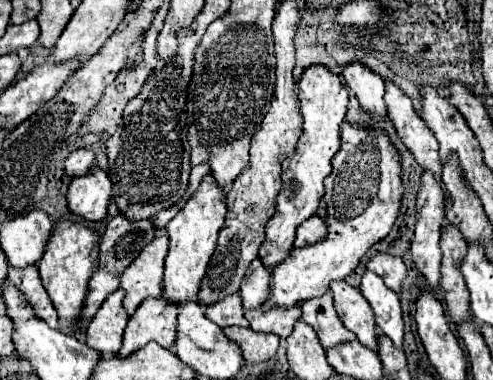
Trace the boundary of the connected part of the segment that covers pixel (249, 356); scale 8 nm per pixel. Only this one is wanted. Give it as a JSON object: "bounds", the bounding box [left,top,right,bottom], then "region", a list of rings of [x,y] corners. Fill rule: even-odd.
{"bounds":[224,326,280,364],"region":[[[228,326],[228,328],[224,328],[224,334],[230,342],[240,346],[242,358],[246,364],[270,360],[276,354],[278,344],[280,344],[278,338],[274,338],[270,334],[254,334],[254,330],[250,330],[250,328]]]}

